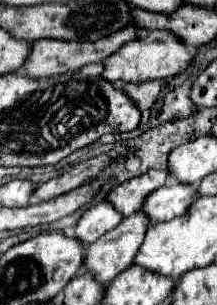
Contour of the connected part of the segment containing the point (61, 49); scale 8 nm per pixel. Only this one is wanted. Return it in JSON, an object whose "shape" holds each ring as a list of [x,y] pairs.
{"shape":[[[130,25],[120,29],[118,33],[112,33],[110,37],[102,37],[98,41],[60,41],[60,39],[38,39],[32,43],[32,53],[28,55],[26,63],[24,63],[24,73],[28,77],[54,77],[54,75],[62,75],[66,71],[74,71],[80,69],[88,63],[100,63],[106,61],[112,53],[116,53],[124,43],[138,39],[138,35],[142,35],[142,29]]]}

